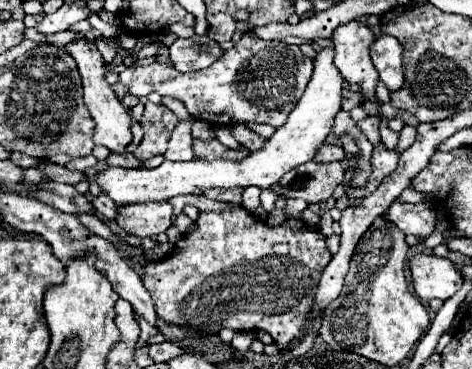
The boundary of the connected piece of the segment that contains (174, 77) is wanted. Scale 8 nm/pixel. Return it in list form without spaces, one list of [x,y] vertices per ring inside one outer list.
[[[246,32],[234,44],[232,50],[224,52],[218,62],[214,62],[212,66],[208,66],[204,70],[194,70],[194,72],[182,74],[172,66],[154,62],[150,66],[128,66],[126,70],[122,70],[122,80],[120,82],[136,98],[148,96],[150,92],[158,92],[160,96],[176,98],[198,120],[222,122],[222,124],[228,124],[228,122],[230,124],[236,124],[236,122],[264,122],[264,124],[270,124],[270,126],[278,128],[286,122],[286,118],[292,112],[294,104],[300,100],[310,76],[312,76],[312,58],[304,56],[298,46],[292,46],[292,44],[286,44],[286,42],[268,42],[268,40],[262,40],[262,38],[254,36],[252,32]]]

